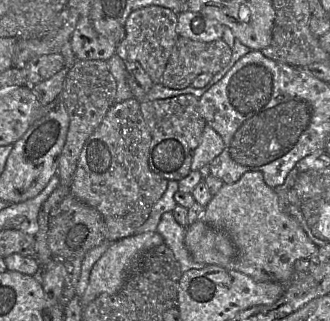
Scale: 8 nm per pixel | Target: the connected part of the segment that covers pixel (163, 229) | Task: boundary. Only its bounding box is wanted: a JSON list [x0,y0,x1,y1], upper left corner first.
[157,212,203,273]

